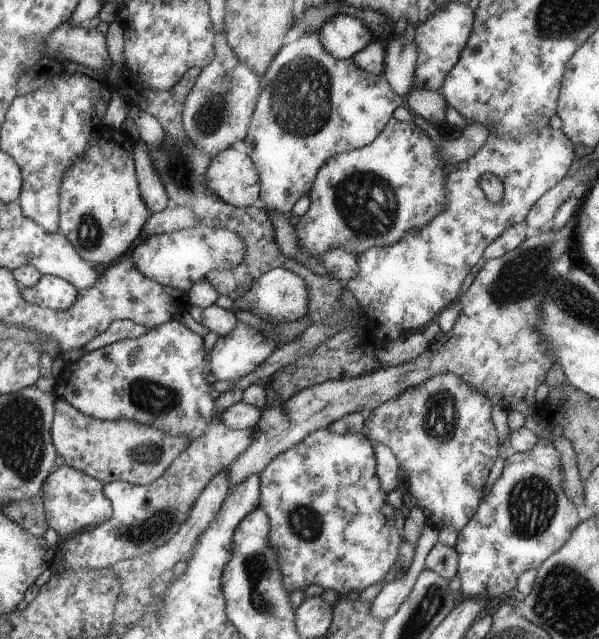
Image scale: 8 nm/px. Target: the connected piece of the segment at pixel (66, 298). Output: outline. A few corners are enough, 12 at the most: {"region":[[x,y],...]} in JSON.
{"region":[[42,274],[22,294],[32,305],[60,311],[80,297],[75,285]]}

